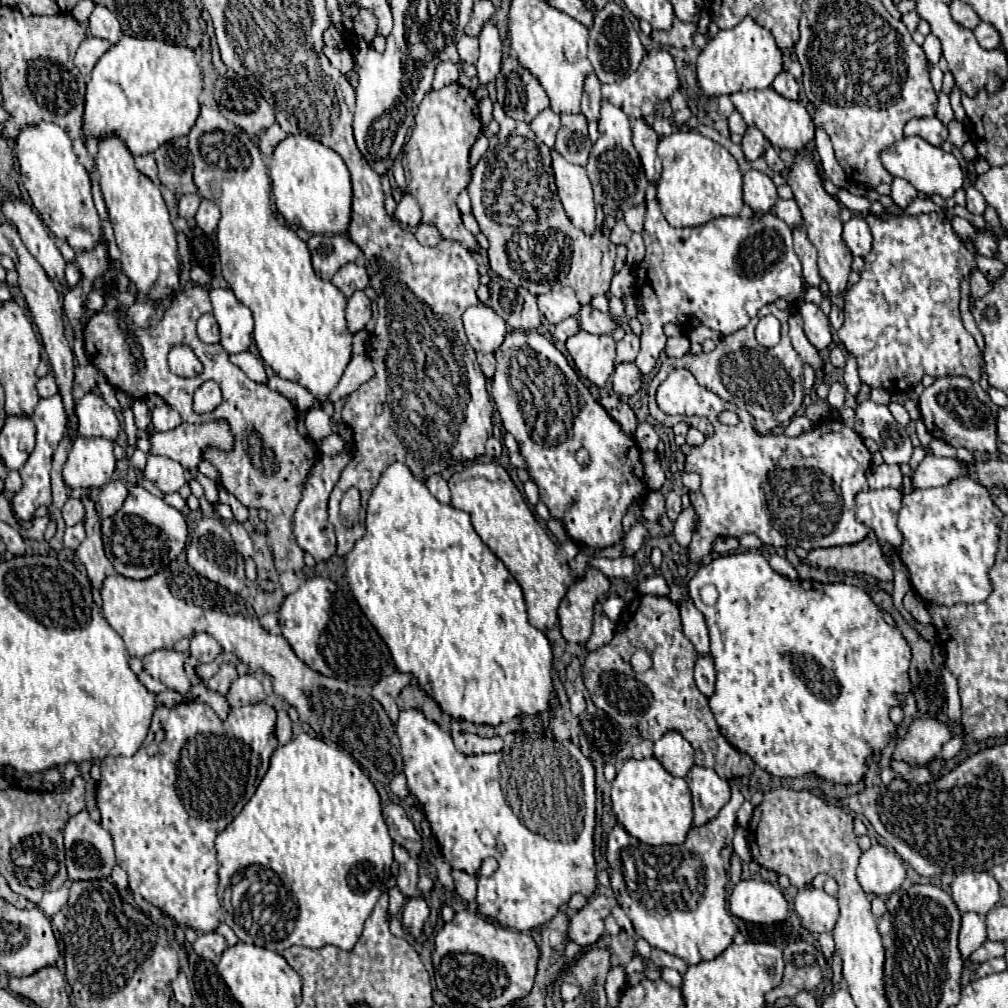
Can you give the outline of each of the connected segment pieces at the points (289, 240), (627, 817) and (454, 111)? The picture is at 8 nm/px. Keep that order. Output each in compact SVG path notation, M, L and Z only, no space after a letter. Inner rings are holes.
M202 104L200 116L198 116L196 124L192 126L192 130L190 130L190 134L188 134L188 140L190 140L188 148L190 148L190 152L192 152L192 162L194 162L194 182L196 182L196 186L198 186L198 194L200 194L202 198L214 200L214 202L220 206L220 210L222 210L222 218L220 218L220 224L218 224L218 254L220 254L220 264L222 264L222 276L224 276L224 280L230 284L230 288L234 290L234 294L238 296L238 300L240 300L242 304L246 304L246 306L252 310L252 316L254 316L254 340L256 340L256 346L258 346L258 350L260 350L260 354L262 354L262 358L264 358L264 364L268 364L280 378L290 380L290 382L296 382L296 384L302 384L304 388L308 388L308 390L316 396L318 402L324 402L324 400L328 400L330 392L336 388L336 384L338 384L338 380L340 380L344 368L348 366L348 362L350 362L350 358L352 358L352 338L354 338L354 336L352 336L352 332L350 332L348 326L346 326L346 316L344 316L344 310L346 310L346 296L344 296L332 282L324 282L322 278L316 276L316 272L314 272L314 268L312 268L312 264L310 264L310 250L306 248L306 242L300 240L300 238L296 236L294 230L282 226L282 224L272 216L268 168L266 168L264 162L262 162L262 156L260 156L260 150L258 150L256 142L250 142L250 140L246 140L246 138L248 138L248 136L246 136L242 130L234 128L234 124L230 124L218 110L208 108L208 106Z
M656 758L626 760L612 782L612 810L616 820L650 846L682 844L692 828L692 798L684 778L676 778L664 770Z
M450 84L442 90L432 90L422 100L416 114L416 126L402 150L402 164L408 178L408 188L422 208L422 222L434 224L440 230L442 238L458 240L468 250L476 250L478 242L474 234L464 228L456 198L460 190L464 190L470 182L468 156L480 132L480 110L472 90L460 84Z

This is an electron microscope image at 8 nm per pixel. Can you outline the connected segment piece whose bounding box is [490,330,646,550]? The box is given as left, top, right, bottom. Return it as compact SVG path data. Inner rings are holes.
M514 330L496 350L496 374L492 378L492 400L500 412L506 432L510 432L518 444L520 454L528 462L530 476L540 486L540 500L548 506L554 518L560 518L570 538L588 548L606 548L622 538L622 516L632 502L642 500L646 492L644 466L640 460L640 448L636 442L618 428L606 410L592 398L588 388L580 382L576 370L568 364L562 352L536 330ZM586 448L590 452L590 466L582 468L576 460L576 452Z

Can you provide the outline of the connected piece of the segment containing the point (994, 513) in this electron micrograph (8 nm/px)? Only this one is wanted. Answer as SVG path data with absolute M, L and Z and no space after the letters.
M958 476L946 486L914 489L902 496L898 530L904 540L898 556L908 568L910 584L928 604L978 604L992 592L988 570L998 554L998 532L1004 512L996 506L990 488L972 476Z

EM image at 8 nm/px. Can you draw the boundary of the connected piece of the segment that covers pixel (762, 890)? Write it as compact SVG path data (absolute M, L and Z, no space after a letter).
M742 880L732 888L730 912L746 922L776 924L788 918L788 902L780 888L766 880Z

